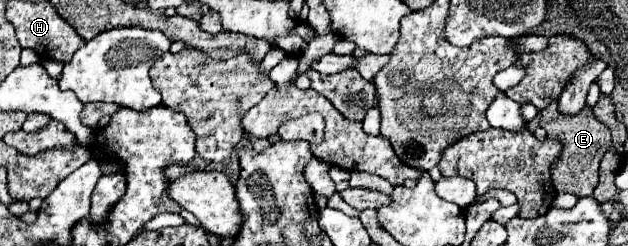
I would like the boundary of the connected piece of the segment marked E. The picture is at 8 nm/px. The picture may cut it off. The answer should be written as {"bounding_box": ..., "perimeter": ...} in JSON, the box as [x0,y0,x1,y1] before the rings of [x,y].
{"bounding_box":[539,101,611,197],"perimeter":[[[553,101],[553,105],[543,109],[539,115],[541,127],[547,131],[547,137],[553,137],[563,145],[561,155],[551,165],[551,181],[555,191],[573,193],[577,197],[591,197],[599,181],[599,161],[605,155],[605,149],[611,141],[609,129],[605,129],[605,125],[601,125],[593,117],[591,109],[583,109],[577,117],[561,117],[561,113],[557,113],[557,101]]]}

